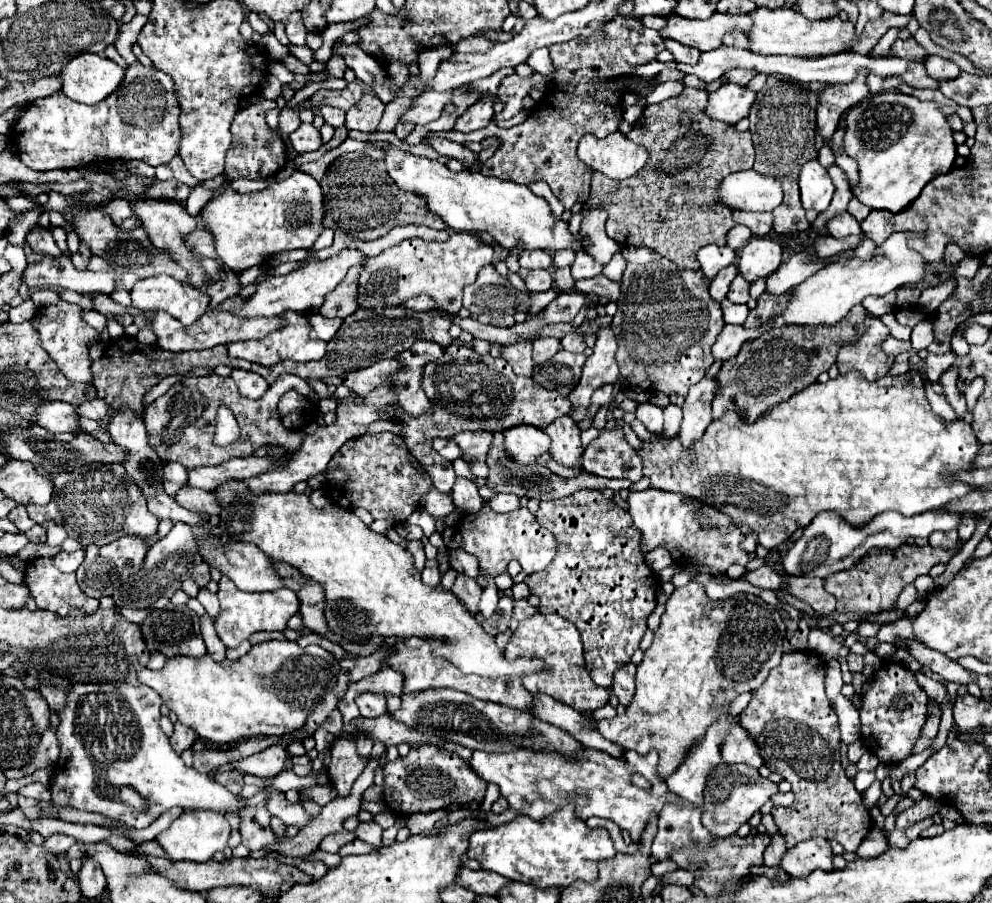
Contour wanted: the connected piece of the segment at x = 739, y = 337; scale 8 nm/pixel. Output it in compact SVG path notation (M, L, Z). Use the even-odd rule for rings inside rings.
M726 325L722 329L722 333L718 335L716 343L712 345L714 361L726 361L726 359L734 357L740 351L744 341L754 339L760 333L762 333L762 329L758 329L758 331L746 331L742 325Z

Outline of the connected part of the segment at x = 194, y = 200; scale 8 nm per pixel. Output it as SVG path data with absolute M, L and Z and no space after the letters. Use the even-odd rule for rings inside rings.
M196 187L190 191L190 197L186 201L186 211L192 215L192 217L200 217L200 211L204 209L204 205L212 199L212 191L206 191L202 187Z

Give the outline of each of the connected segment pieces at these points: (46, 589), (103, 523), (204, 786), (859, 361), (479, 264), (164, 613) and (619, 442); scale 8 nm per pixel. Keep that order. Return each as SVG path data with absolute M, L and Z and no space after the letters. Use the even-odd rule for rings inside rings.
M40 557L30 563L30 595L40 609L66 617L74 609L94 613L100 605L82 593L74 573L62 573L54 567L52 557Z
M90 463L72 473L58 473L50 475L42 467L36 467L40 475L46 475L54 481L52 501L46 507L30 505L28 515L34 523L54 521L64 525L68 537L76 539L84 547L88 545L108 545L124 535L140 535L150 537L158 529L158 519L148 511L146 501L138 487L126 477L124 467L120 463L104 465L104 463Z
M76 683L68 693L68 703L56 731L60 759L54 765L54 781L50 785L52 801L82 811L96 811L136 829L148 827L172 807L240 815L242 809L248 807L240 801L240 795L234 795L224 785L216 783L212 775L186 767L180 755L170 749L168 737L158 725L160 705L160 695L146 685ZM124 785L134 787L144 799L142 809L134 809L114 795L120 793L120 787Z
M878 317L866 319L866 333L850 345L844 345L838 351L838 369L840 373L848 371L860 371L868 381L876 381L878 377L884 377L888 369L892 367L892 357L884 355L880 349L880 343L888 337L888 327Z
M452 233L450 239L444 243L422 239L402 241L400 245L390 247L364 263L358 279L356 303L362 309L400 307L408 299L428 295L442 311L458 315L458 311L462 309L464 285L476 281L480 269L492 263L492 255L492 245L480 241L470 233Z
M176 607L176 609L154 609L142 623L140 631L144 637L144 643L148 651L158 651L166 659L170 657L204 657L206 655L206 645L200 635L200 623L198 615L190 611L188 607Z
M616 421L612 429L604 429L582 453L582 467L600 477L626 477L632 483L642 477L642 461L624 437L624 421Z

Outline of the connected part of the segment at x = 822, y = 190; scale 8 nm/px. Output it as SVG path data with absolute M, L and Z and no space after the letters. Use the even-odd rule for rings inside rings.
M814 159L806 163L800 171L800 193L802 193L802 207L814 209L822 213L834 195L834 183L828 177L826 169Z

